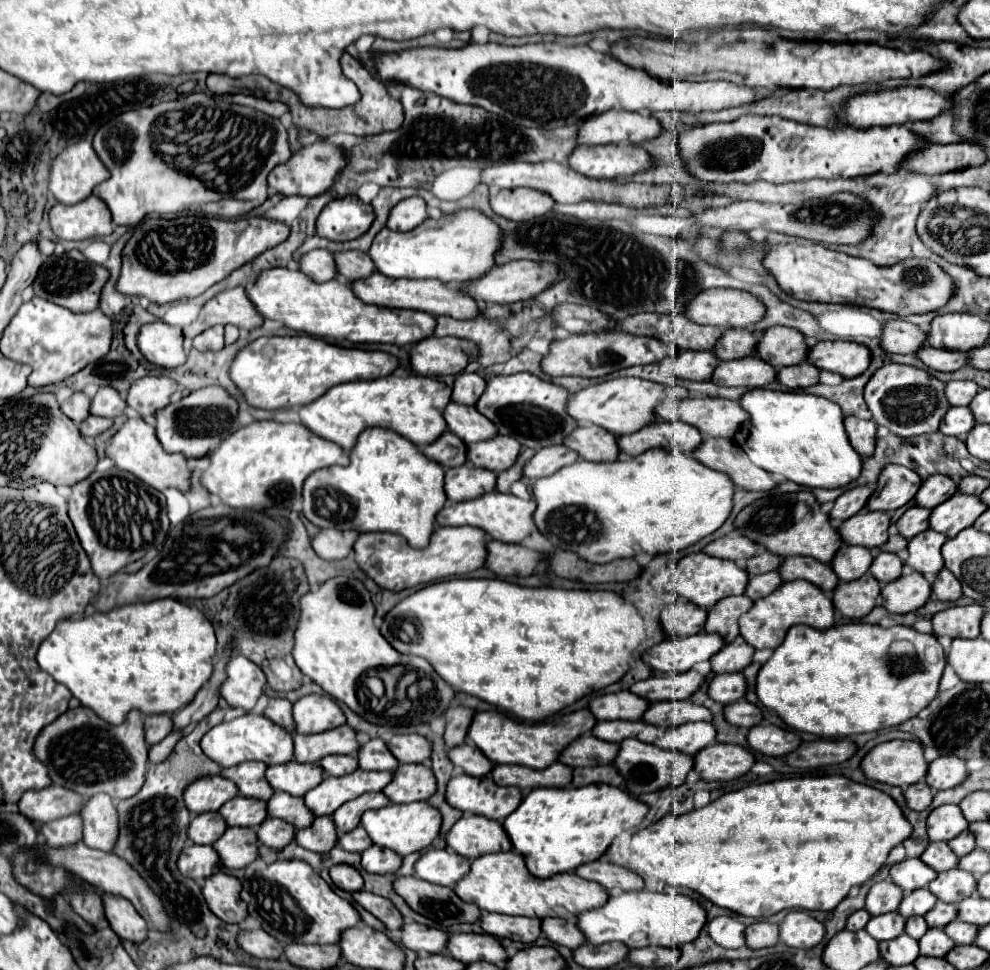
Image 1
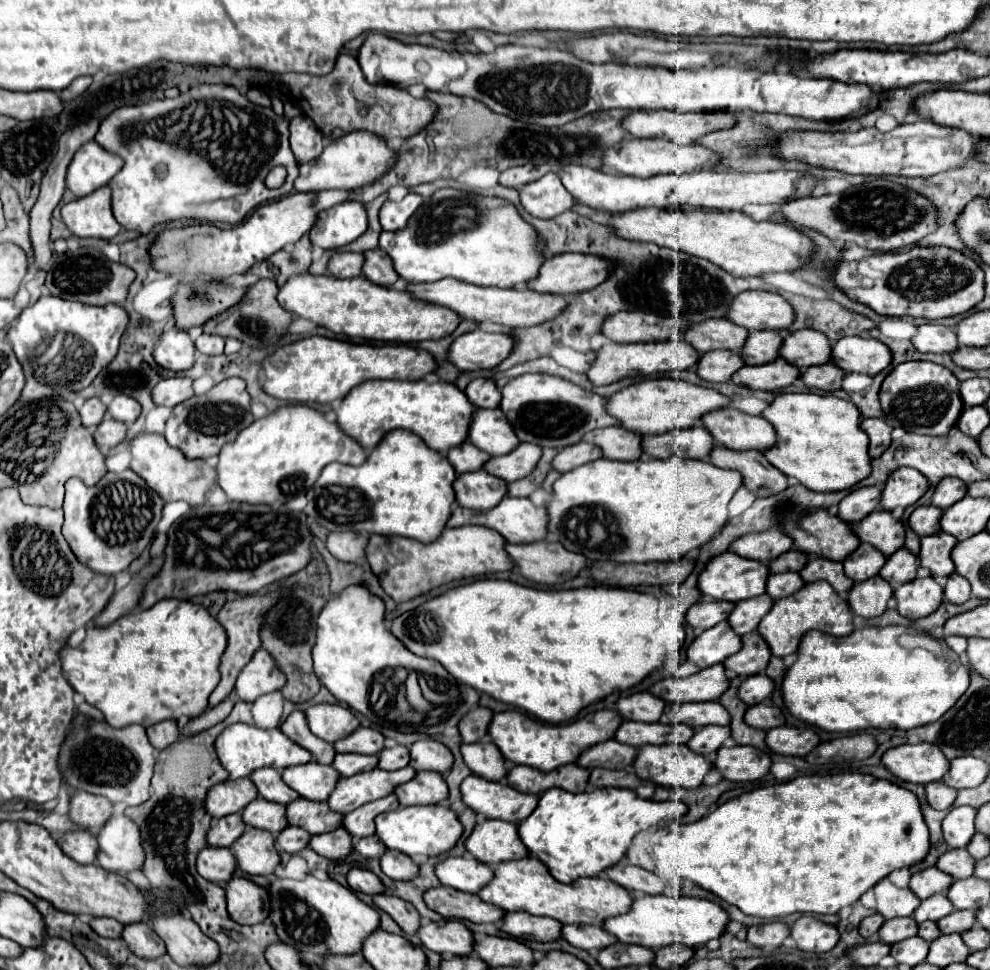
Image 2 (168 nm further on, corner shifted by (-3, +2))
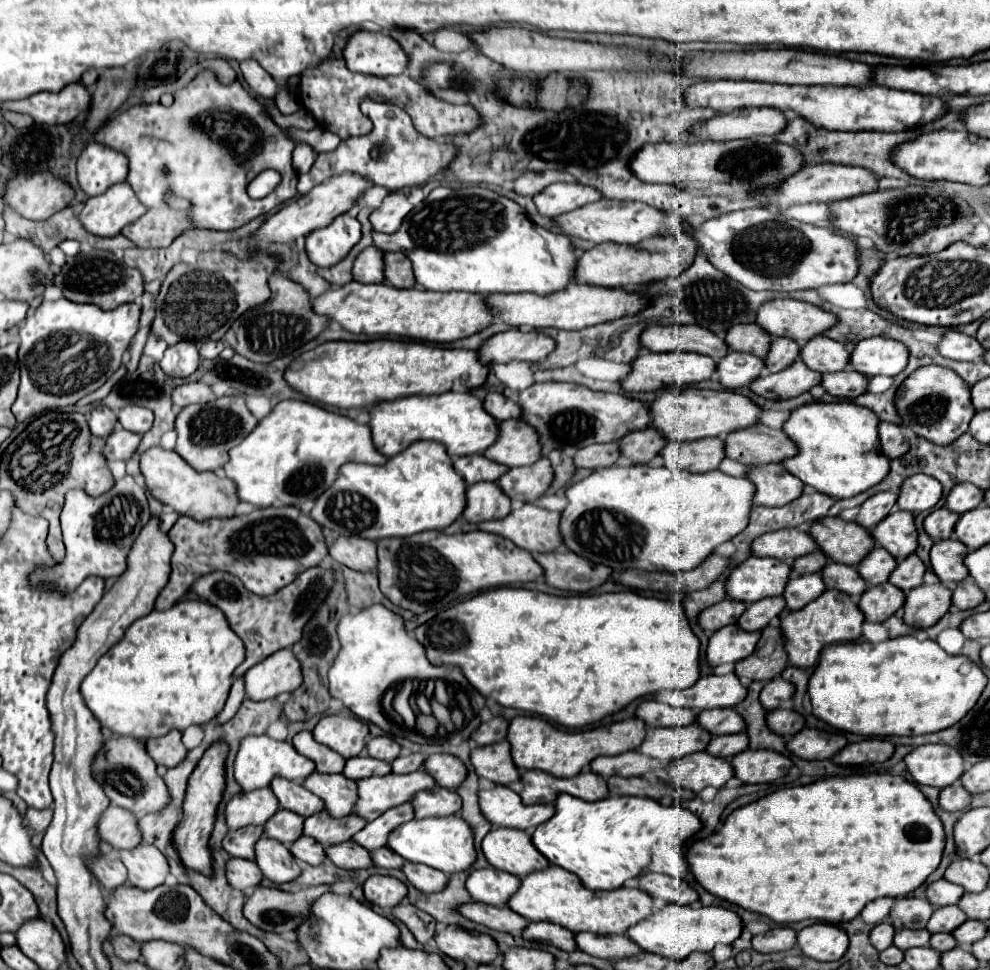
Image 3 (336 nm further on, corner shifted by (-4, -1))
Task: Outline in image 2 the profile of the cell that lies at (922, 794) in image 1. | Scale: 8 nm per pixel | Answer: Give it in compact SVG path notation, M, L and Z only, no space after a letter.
M931 782L925 786L925 794L927 794L927 802L931 808L935 810L945 810L953 804L957 790L947 788L943 782Z

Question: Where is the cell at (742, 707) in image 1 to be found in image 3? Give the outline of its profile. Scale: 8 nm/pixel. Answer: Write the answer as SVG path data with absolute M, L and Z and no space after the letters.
M792 709L770 711L768 717L766 717L766 721L768 721L768 727L774 733L778 733L778 735L782 735L786 739L792 737L792 735L796 735L798 731L802 731L804 725L806 725L804 717L800 713L796 713L796 711L792 711Z

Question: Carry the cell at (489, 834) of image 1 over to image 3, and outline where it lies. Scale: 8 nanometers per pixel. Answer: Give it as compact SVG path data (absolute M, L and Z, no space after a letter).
M492 829L482 841L482 853L492 867L516 877L550 867L550 861L532 845L532 835L520 829Z

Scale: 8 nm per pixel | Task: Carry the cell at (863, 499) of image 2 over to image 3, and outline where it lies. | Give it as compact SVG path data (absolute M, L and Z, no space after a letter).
M884 491L884 493L872 495L860 507L860 513L858 513L856 521L866 529L876 527L892 511L892 507L896 505L896 499L898 499L898 493L894 493L894 491Z

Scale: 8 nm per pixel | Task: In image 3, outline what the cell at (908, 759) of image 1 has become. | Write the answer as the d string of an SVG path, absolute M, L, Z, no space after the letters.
M920 745L906 755L906 767L916 783L930 787L948 787L964 773L964 759L950 745Z

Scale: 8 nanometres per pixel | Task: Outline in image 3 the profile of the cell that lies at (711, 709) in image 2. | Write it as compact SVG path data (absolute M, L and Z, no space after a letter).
M708 709L698 713L698 725L712 735L728 735L728 733L742 733L746 723L736 709Z

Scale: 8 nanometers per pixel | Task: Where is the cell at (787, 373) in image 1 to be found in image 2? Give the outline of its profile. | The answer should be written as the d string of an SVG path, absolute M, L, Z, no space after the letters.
M827 362L821 366L811 366L801 370L799 376L807 388L817 388L817 390L825 390L825 392L835 392L841 388L841 378L843 372L839 368L835 368L835 364Z

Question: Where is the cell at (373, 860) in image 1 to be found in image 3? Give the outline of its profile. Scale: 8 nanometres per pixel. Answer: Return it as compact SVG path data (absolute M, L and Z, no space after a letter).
M406 863L402 869L408 877L408 881L422 893L436 893L436 891L444 891L448 885L448 875L432 869L428 865L420 865L420 863Z

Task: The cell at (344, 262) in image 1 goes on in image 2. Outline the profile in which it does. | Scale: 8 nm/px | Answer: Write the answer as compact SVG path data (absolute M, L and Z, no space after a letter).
M379 248L369 250L363 256L365 256L363 276L367 280L371 280L373 284L379 284L379 286L393 286L399 280L397 272L393 270L391 258L383 250L379 250Z

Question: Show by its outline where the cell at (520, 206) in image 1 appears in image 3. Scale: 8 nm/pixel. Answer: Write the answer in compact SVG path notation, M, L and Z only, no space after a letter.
M554 183L534 197L534 203L544 217L556 217L588 203L600 201L602 193L596 187L582 183Z

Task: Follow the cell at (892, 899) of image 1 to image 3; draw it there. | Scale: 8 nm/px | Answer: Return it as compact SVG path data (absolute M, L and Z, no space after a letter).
M900 897L894 901L890 911L890 923L896 931L900 929L926 929L928 919L934 913L934 905L928 899Z

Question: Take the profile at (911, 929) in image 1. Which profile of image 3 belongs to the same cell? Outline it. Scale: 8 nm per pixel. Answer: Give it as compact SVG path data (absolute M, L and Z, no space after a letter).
M940 933L940 935L932 935L932 939L930 939L930 947L934 949L934 951L938 951L938 953L944 953L944 951L950 951L950 949L954 949L958 943L956 943L956 939L950 935L950 933Z

